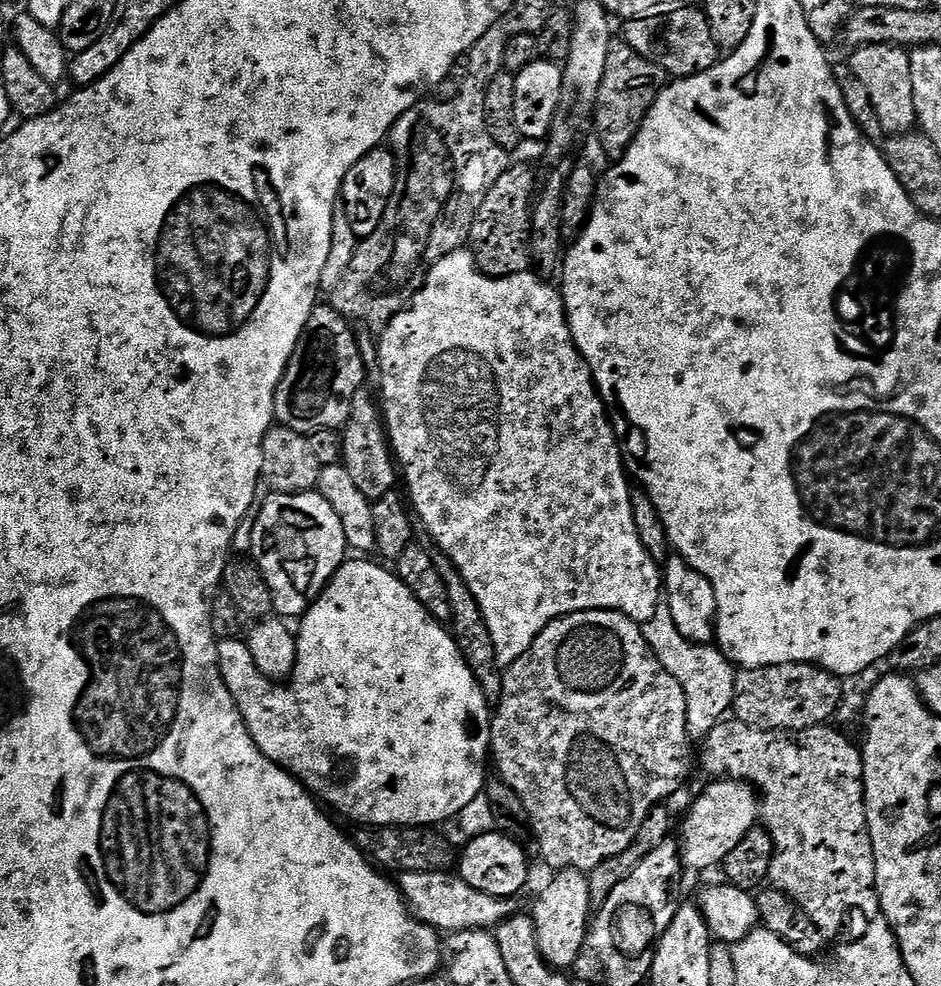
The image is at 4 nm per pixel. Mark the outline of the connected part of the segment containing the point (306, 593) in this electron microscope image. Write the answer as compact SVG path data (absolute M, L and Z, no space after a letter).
M319 491L282 492L273 494L262 506L262 512L255 523L251 559L262 570L266 582L270 586L272 607L281 617L303 617L322 593L324 587L332 580L332 575L340 569L350 549L346 542L346 534L342 534L342 522L338 522L338 514L334 514L334 506L326 502Z

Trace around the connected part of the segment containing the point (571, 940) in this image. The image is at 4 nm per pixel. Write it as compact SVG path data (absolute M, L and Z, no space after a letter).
M560 870L544 888L536 909L530 912L535 922L538 934L539 949L543 957L557 970L571 969L581 953L590 927L590 917L594 912L594 905L590 896L589 877L583 872L575 870Z

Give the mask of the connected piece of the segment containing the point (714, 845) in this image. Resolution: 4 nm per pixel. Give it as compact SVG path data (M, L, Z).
M717 779L712 785L697 798L688 812L688 821L684 824L684 840L682 839L682 859L685 869L696 872L704 872L707 868L723 865L724 859L746 838L746 834L752 828L757 827L760 820L760 801L758 793L751 784L742 780Z

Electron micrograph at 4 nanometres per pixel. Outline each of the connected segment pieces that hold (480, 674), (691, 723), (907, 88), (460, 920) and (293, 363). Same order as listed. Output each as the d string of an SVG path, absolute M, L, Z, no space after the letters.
M439 550L432 552L434 566L438 566L438 574L442 574L442 582L446 582L450 594L450 610L452 618L450 631L456 638L456 645L460 648L464 660L470 666L482 694L488 699L489 705L495 706L500 703L502 690L504 689L504 672L501 669L496 651L494 650L494 638L490 638L490 626L486 626L486 618L478 606L478 598L470 594L470 586L466 586L466 578L454 566L452 559Z
M662 606L643 625L644 637L650 650L662 662L662 666L682 686L686 694L686 718L688 722L688 739L702 742L732 712L734 702L734 679L712 680L712 664L708 661L709 649L702 644L691 644L682 634L678 634L678 626L674 626L674 618L666 606Z
M865 44L851 53L851 68L866 86L874 113L888 134L911 132L917 127L914 89L911 81L911 58L903 47L894 44Z
M409 870L399 873L398 887L404 893L405 901L421 924L428 924L441 934L451 934L476 929L492 930L517 911L517 901L502 896L491 896L476 890L455 871L421 872Z
M317 303L276 391L276 420L283 427L311 434L323 428L340 430L347 425L354 394L366 384L364 356L351 327L347 316L327 303Z

